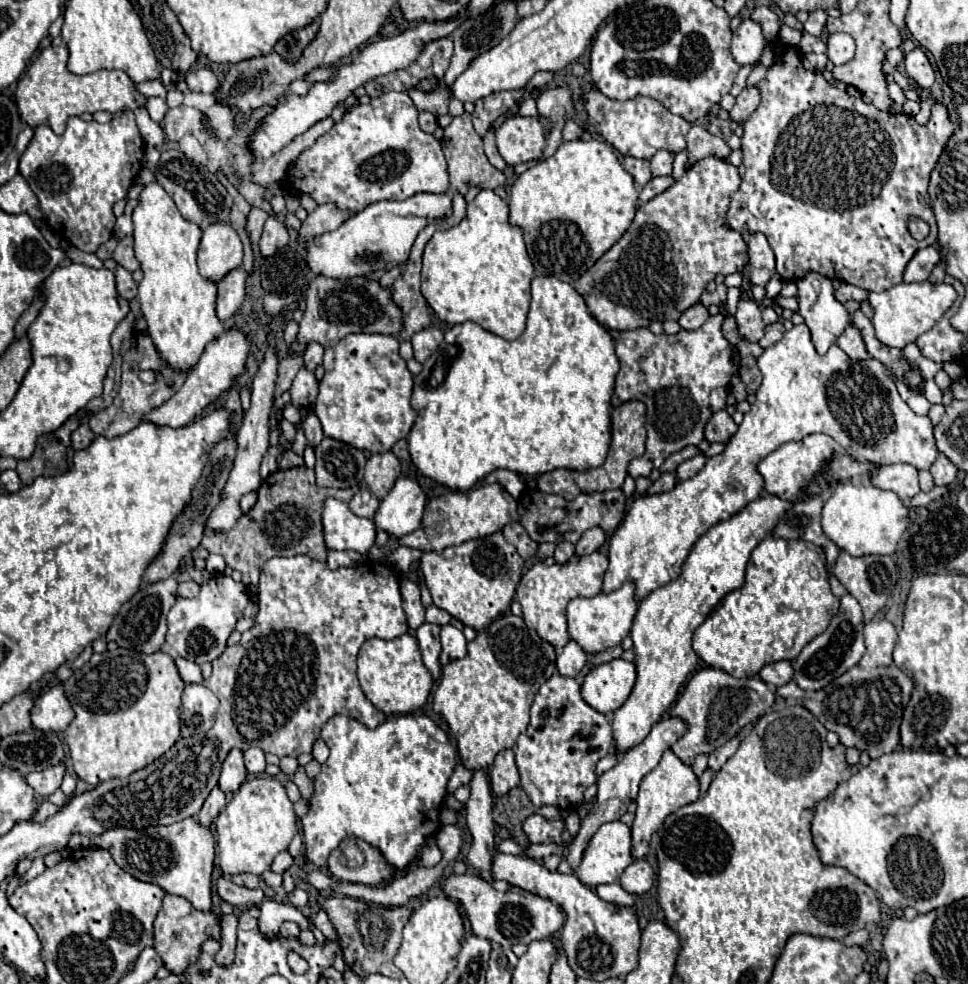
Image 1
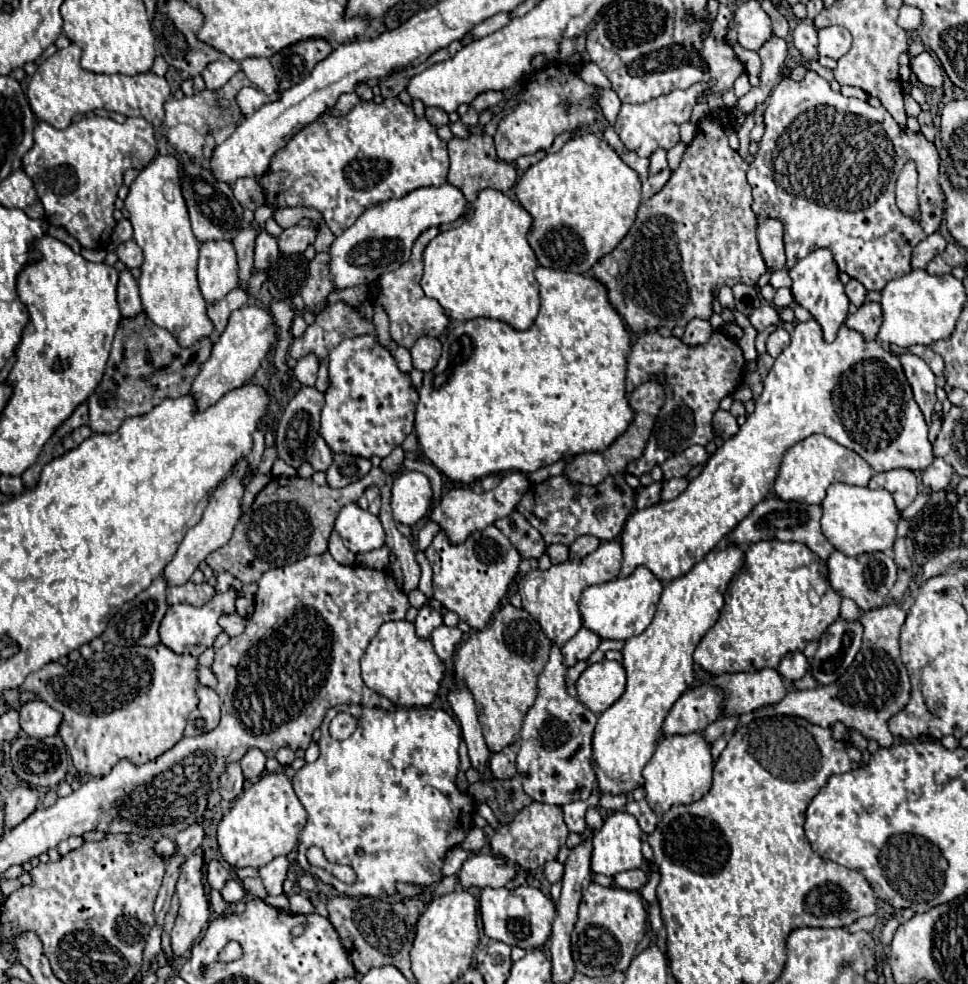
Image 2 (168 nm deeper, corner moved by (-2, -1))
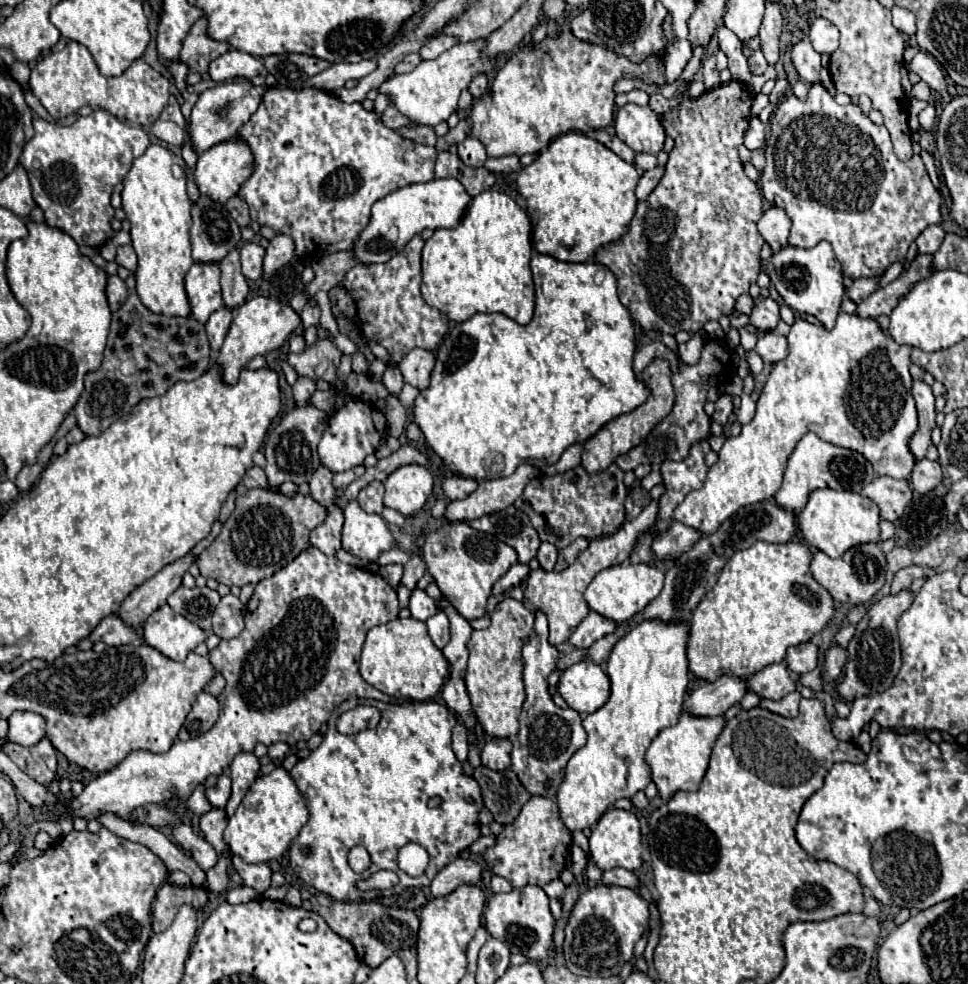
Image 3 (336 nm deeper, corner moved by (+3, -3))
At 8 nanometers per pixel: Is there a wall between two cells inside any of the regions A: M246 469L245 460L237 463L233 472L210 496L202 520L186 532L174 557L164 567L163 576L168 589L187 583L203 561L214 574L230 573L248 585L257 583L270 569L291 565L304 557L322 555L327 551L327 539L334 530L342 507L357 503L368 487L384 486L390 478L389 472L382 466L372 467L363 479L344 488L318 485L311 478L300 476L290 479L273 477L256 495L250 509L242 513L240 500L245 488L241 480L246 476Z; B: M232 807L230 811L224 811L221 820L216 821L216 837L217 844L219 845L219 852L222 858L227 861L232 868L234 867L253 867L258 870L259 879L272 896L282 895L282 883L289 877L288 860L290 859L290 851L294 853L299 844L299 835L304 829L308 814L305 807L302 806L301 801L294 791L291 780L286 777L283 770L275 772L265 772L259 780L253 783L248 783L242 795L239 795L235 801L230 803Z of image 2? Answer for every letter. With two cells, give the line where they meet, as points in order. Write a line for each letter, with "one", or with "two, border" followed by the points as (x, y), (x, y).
A: two, border (242, 513), (233, 527), (230, 538), (213, 550), (205, 560)
B: two, border (289, 857), (286, 855), (276, 856), (257, 869)

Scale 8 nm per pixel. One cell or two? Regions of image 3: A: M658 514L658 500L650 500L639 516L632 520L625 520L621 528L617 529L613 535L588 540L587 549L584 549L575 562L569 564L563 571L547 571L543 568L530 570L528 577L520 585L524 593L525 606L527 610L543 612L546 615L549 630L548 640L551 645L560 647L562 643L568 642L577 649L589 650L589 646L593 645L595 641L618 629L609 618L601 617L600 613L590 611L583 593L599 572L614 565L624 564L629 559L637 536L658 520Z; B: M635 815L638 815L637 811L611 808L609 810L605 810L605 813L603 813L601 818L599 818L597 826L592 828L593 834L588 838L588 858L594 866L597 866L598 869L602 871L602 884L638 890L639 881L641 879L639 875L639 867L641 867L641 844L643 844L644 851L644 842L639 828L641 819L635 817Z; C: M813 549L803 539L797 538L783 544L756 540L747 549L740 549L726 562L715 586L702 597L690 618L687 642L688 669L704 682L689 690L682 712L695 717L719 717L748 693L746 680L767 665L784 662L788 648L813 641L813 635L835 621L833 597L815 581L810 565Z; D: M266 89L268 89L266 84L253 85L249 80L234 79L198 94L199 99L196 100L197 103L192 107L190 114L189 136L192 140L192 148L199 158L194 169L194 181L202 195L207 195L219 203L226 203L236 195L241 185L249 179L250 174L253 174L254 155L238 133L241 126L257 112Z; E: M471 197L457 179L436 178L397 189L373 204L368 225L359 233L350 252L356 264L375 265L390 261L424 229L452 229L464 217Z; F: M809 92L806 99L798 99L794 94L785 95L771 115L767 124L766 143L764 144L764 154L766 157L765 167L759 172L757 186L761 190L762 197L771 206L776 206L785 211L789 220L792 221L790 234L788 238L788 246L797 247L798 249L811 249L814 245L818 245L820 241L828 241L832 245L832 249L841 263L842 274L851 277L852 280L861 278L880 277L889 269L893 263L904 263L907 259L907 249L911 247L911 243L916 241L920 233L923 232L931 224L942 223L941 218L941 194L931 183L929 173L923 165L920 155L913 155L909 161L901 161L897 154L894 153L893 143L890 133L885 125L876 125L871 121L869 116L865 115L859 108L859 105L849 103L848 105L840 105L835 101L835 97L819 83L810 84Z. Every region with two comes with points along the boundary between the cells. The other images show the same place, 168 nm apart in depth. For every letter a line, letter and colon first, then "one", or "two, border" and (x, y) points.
A: two, border (590, 611), (568, 636), (568, 641)
B: two, border (602, 872), (609, 868), (620, 866), (638, 873)
C: two, border (745, 680), (723, 674), (714, 680), (704, 682)
D: two, border (237, 135), (235, 134), (226, 140), (217, 142), (198, 154)
E: one
F: one

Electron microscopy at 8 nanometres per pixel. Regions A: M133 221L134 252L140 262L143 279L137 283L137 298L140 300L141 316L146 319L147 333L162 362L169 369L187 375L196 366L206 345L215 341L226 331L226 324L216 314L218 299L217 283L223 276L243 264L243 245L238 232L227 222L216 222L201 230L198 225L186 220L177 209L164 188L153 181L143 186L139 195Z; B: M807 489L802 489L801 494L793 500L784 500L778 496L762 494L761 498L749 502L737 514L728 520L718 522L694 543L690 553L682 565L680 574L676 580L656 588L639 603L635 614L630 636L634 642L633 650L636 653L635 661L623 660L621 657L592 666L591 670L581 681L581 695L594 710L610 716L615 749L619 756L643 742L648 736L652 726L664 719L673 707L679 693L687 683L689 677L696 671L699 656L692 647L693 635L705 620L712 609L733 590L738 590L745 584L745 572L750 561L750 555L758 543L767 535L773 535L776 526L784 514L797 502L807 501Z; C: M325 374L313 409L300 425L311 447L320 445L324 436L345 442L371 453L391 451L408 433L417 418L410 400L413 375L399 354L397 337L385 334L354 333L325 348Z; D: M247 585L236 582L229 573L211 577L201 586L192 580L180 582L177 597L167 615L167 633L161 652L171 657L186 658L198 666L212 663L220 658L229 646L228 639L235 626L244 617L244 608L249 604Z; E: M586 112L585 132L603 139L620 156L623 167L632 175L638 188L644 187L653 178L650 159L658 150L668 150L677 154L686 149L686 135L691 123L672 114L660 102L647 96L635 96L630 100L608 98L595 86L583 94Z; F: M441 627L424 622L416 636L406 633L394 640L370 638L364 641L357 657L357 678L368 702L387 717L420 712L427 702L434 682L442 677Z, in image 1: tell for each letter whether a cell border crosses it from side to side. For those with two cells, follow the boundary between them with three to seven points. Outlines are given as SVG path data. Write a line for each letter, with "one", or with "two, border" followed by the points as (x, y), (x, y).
A: two, border (203, 231), (197, 248), (196, 265), (205, 277), (216, 283)
B: two, border (635, 661), (635, 682), (628, 697), (611, 716)
C: two, border (312, 410), (319, 420), (325, 435)
D: two, border (201, 586), (191, 597), (177, 596)
E: two, border (621, 158), (623, 156), (630, 156), (649, 159)
F: two, border (415, 637), (419, 646), (422, 663), (434, 681)

